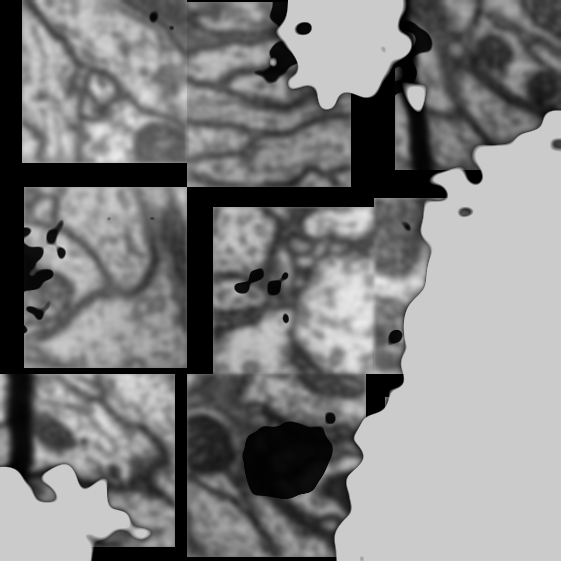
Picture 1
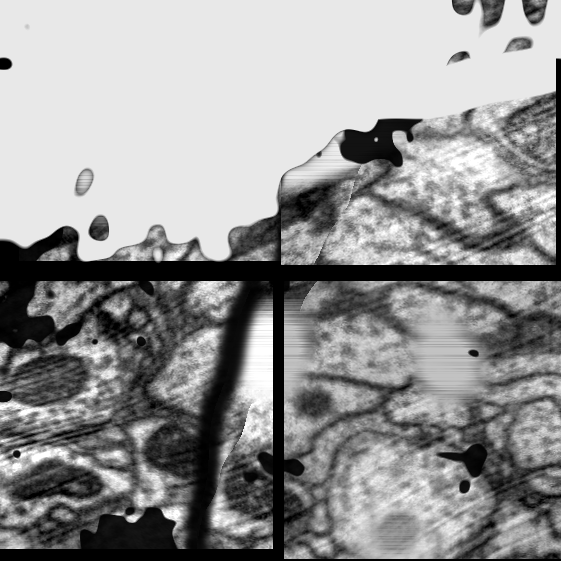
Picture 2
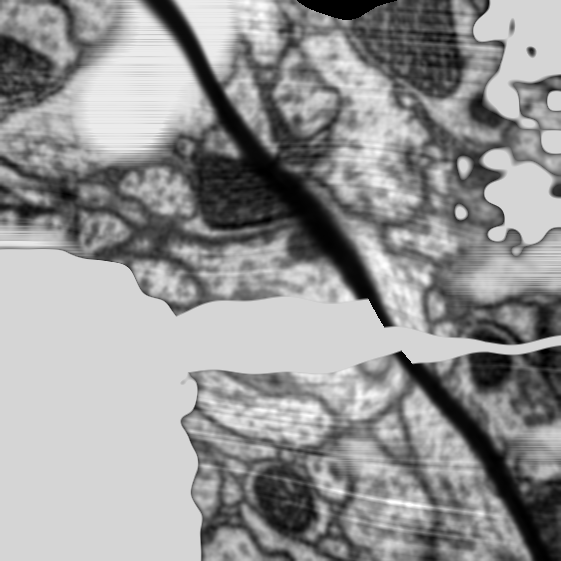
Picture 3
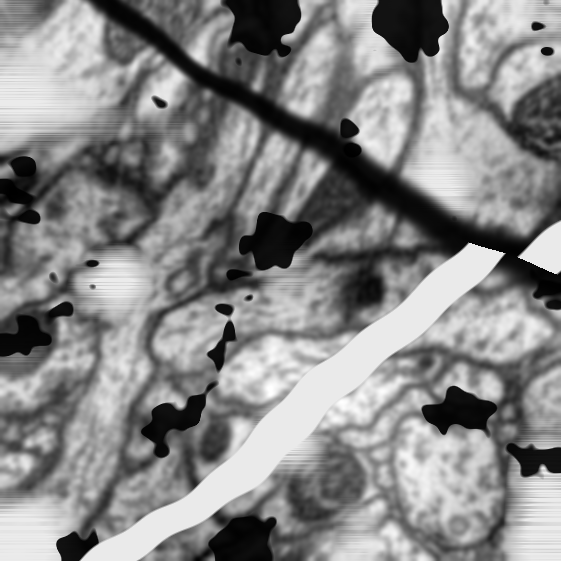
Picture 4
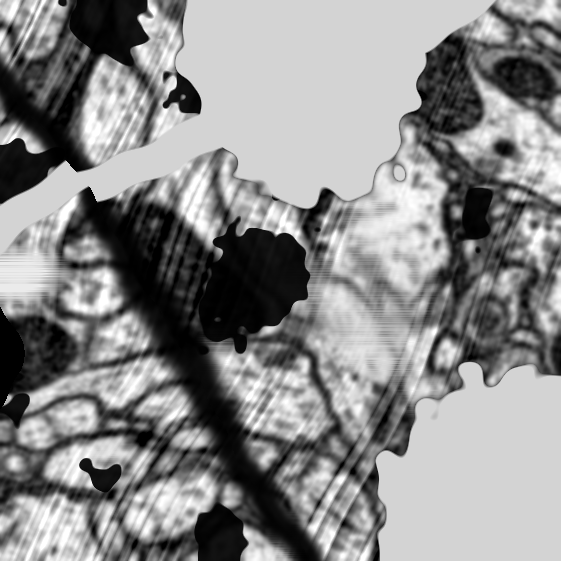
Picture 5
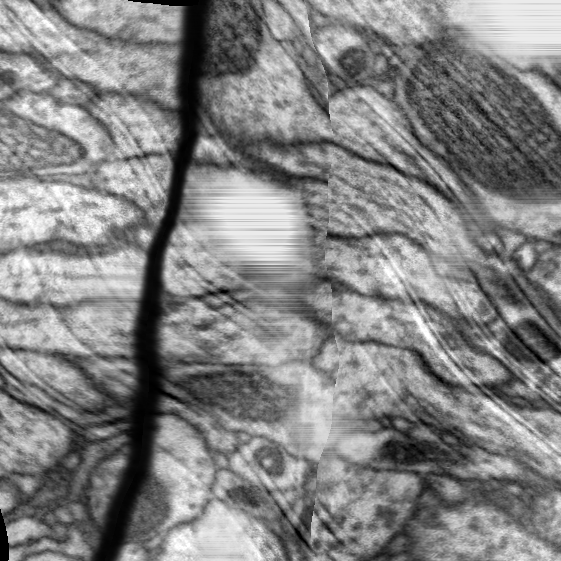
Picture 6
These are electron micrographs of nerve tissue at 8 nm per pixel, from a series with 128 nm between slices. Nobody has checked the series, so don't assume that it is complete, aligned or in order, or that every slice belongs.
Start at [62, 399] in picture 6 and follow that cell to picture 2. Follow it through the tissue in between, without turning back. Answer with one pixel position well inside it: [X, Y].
[500, 370]

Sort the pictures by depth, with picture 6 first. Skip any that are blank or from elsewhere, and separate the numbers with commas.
6, 2, 1, 4, 3, 5

